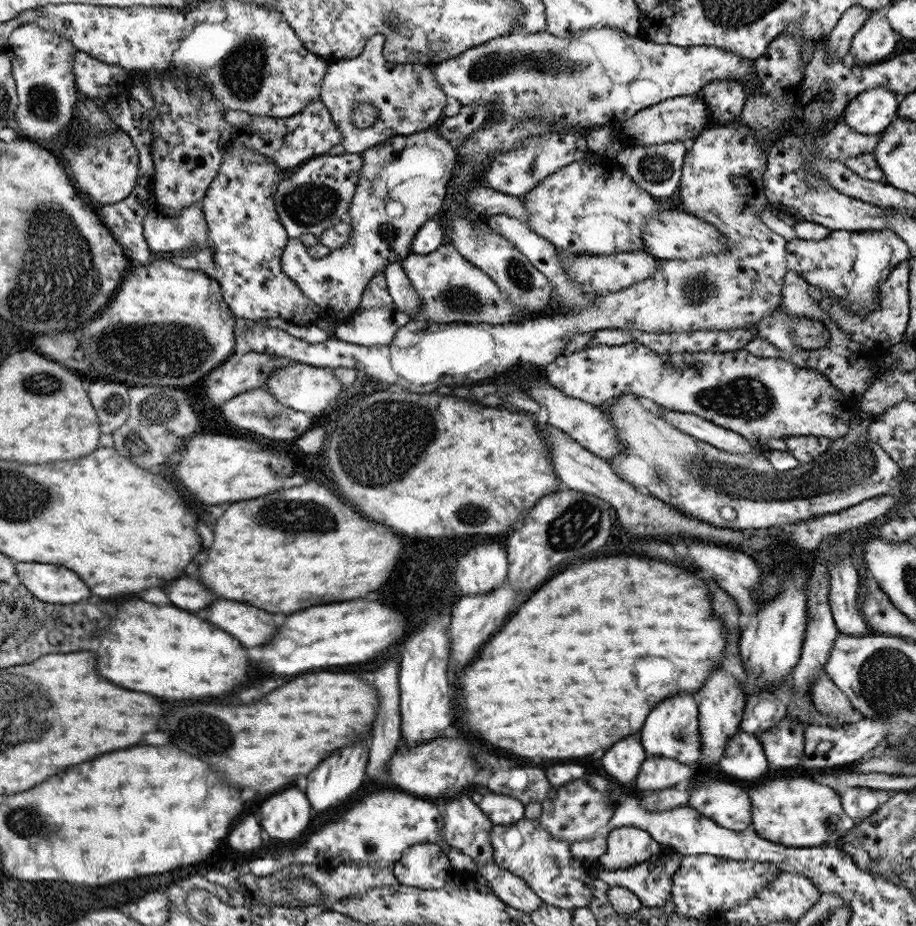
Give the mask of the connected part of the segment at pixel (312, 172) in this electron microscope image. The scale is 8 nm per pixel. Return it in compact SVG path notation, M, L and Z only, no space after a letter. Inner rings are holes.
M345 152L341 155L324 154L320 157L314 157L295 168L291 176L278 185L277 194L274 197L277 212L280 214L281 222L285 226L289 239L299 239L302 234L308 233L313 233L315 237L321 237L322 232L337 226L342 222L342 219L348 217L353 196L356 194L358 184L360 184L360 174L363 166L364 157L362 153Z

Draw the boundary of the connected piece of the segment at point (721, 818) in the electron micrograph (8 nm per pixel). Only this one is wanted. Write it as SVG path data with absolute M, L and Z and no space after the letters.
M718 780L704 782L692 790L687 804L722 828L739 832L752 827L748 792L738 784L734 786Z

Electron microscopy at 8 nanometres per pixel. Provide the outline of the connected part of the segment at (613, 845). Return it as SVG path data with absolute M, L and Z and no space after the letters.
M618 827L605 833L608 848L606 854L599 859L602 868L630 868L663 850L650 833L641 828Z

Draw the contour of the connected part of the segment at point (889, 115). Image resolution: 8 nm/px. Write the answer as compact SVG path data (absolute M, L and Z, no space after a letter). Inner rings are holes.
M871 88L847 104L842 120L860 134L882 133L897 118L899 102L893 90Z

